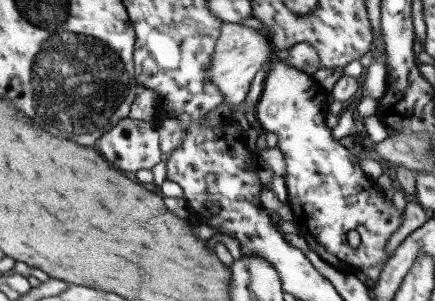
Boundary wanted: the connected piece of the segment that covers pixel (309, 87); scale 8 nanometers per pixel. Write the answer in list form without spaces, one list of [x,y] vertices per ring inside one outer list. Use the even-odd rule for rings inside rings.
[[[274,55],[269,61],[268,71],[264,79],[264,90],[255,104],[256,120],[260,122],[262,131],[272,131],[278,135],[278,145],[285,155],[287,173],[284,175],[290,211],[293,211],[293,225],[308,247],[325,263],[329,263],[342,272],[366,271],[371,265],[383,265],[391,256],[385,252],[385,244],[394,231],[404,222],[391,202],[386,202],[376,181],[370,180],[359,167],[359,157],[353,156],[339,139],[331,136],[331,128],[325,122],[325,114],[329,112],[327,97],[329,91],[310,75],[290,66],[283,57]],[[349,231],[358,231],[361,241],[358,247],[351,247],[347,240]]]

